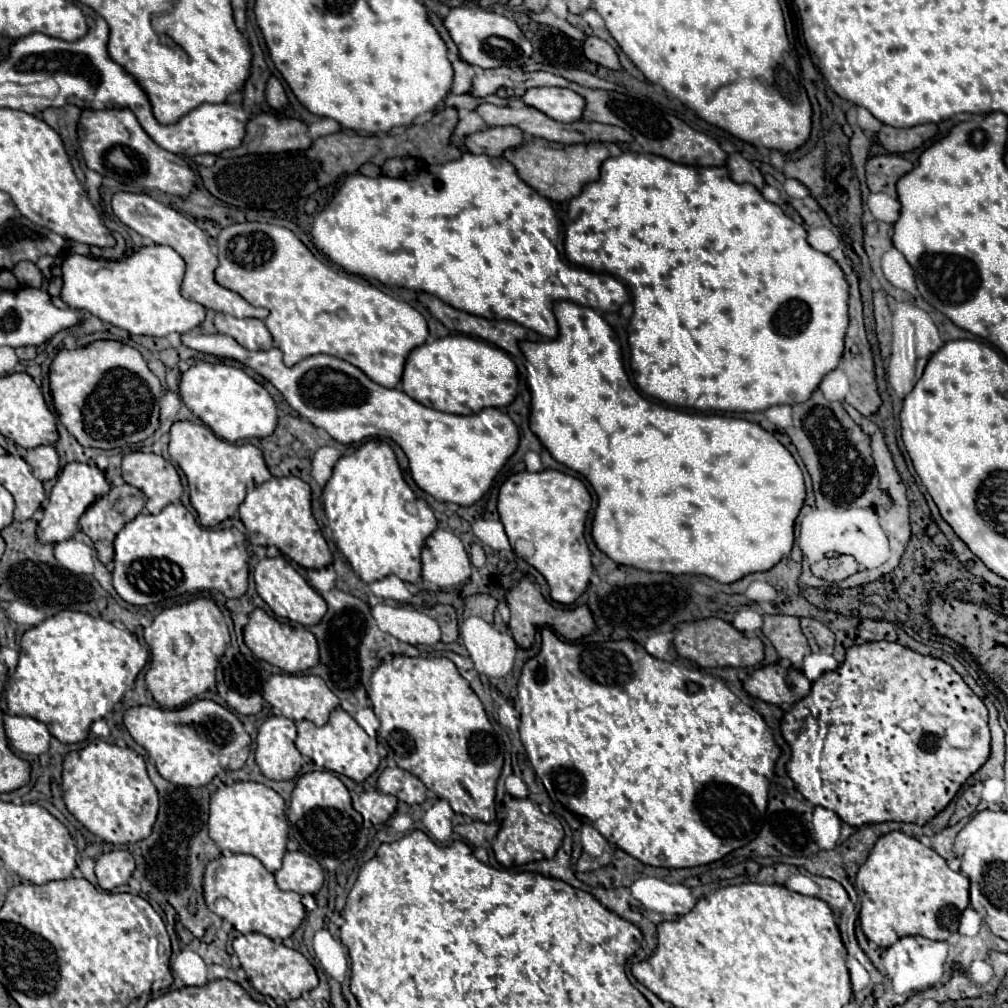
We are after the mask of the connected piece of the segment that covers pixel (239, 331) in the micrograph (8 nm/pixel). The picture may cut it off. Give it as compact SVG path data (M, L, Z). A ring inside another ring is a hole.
M215 314L215 328L219 330L219 334L227 334L227 336L235 338L247 350L273 348L273 338L263 320Z

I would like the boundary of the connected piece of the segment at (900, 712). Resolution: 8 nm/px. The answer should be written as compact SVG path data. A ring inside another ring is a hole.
M885 640L883 642L867 642L867 644L861 644L861 646L851 646L847 650L845 662L837 670L825 672L819 680L815 680L813 686L811 686L809 696L799 700L783 716L781 732L783 732L785 742L791 748L791 760L787 762L787 774L795 782L797 790L813 806L823 806L827 810L833 810L849 826L877 824L877 822L889 822L889 820L913 822L913 824L923 826L927 820L937 816L953 800L953 796L959 792L961 784L987 762L989 752L991 752L991 748L989 748L991 738L989 738L989 726L987 726L987 708L981 702L981 698L977 698L973 694L973 690L963 682L963 678L949 664L945 664L943 660L923 656L919 652L913 652L913 650L901 646L901 644L885 642Z

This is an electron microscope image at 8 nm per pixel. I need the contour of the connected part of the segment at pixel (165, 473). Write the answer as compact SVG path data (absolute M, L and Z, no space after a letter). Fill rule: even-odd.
M131 452L123 456L123 480L147 494L147 510L159 514L163 506L181 498L183 486L173 464L153 452Z

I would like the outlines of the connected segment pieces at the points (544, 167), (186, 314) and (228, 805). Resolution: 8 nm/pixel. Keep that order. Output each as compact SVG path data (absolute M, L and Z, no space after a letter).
M527 138L521 146L507 150L503 156L517 168L521 180L535 188L535 192L553 202L563 202L577 196L583 190L583 184L599 180L599 168L603 160L609 158L609 150L601 142L565 146L557 142L547 142L543 138Z
M143 246L139 252L123 260L71 254L63 260L61 298L69 308L87 310L103 322L119 326L131 334L185 334L203 322L205 306L181 296L183 274L185 262L171 246Z
M253 781L235 782L231 788L219 790L210 798L208 833L211 840L221 850L231 850L237 854L251 854L269 872L277 872L281 868L281 858L285 854L289 824L285 816L285 802L283 798Z

